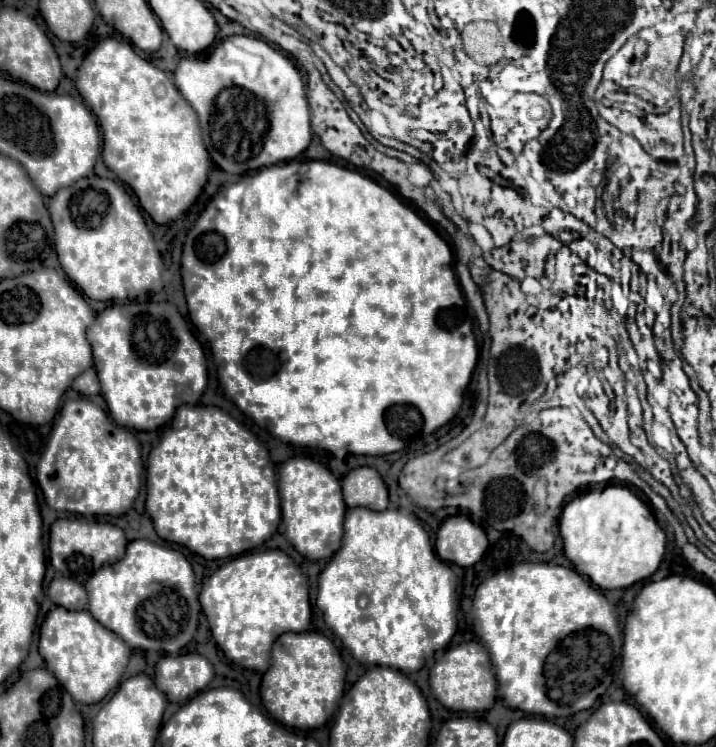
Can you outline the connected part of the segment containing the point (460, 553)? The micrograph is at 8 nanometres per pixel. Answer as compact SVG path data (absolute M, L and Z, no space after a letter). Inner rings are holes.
M455 515L447 517L439 531L435 549L443 561L455 563L459 567L475 565L487 551L489 541L481 527L473 525L467 517Z

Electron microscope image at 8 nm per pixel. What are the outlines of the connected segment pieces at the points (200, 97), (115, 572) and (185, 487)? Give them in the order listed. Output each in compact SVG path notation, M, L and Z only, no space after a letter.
M231 35L209 53L181 59L177 69L173 71L173 81L179 93L199 115L203 139L211 159L227 173L243 175L259 167L295 159L311 143L311 113L303 75L279 47L263 39L249 35Z
M137 539L127 545L127 553L113 565L103 565L87 583L89 613L107 629L115 631L131 649L163 651L177 655L195 635L199 625L199 601L195 593L195 575L183 553L161 547L147 539Z
M183 405L164 426L159 444L149 453L145 509L153 519L157 535L171 543L185 545L205 559L241 555L263 545L281 521L275 465L257 437L233 417L223 415L219 407Z

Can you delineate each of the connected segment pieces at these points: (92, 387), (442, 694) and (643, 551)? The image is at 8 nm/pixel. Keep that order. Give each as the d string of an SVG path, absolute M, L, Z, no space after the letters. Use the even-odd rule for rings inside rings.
M91 367L91 369L83 371L83 373L73 381L73 389L75 389L77 393L81 393L81 395L87 395L87 397L97 395L97 393L99 393L99 379L97 379L95 369Z
M477 641L464 642L445 650L443 659L429 671L429 685L435 699L451 711L487 711L495 703L497 679L487 649Z
M607 485L605 489L593 489L573 497L559 519L559 533L563 537L565 557L573 563L575 571L589 577L599 589L625 589L647 577L651 577L665 553L665 533L657 525L655 517L647 509L647 505L623 485Z

